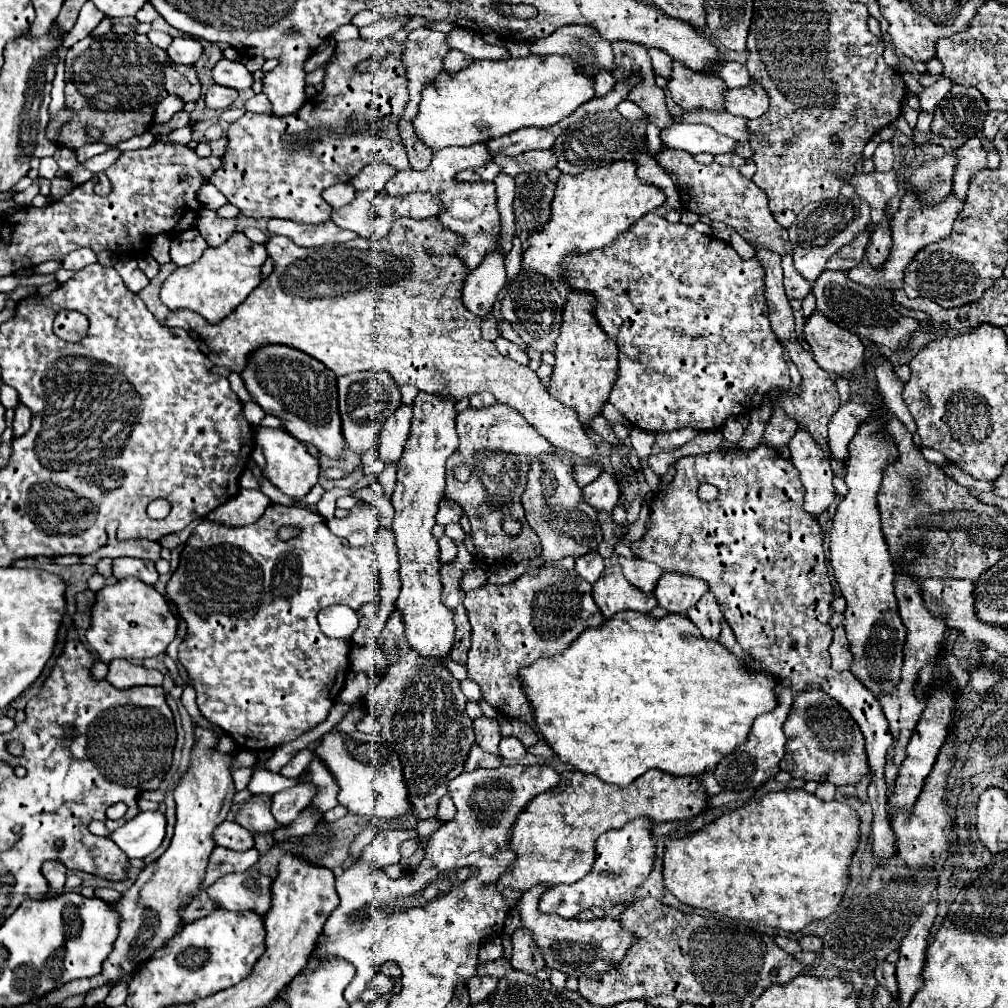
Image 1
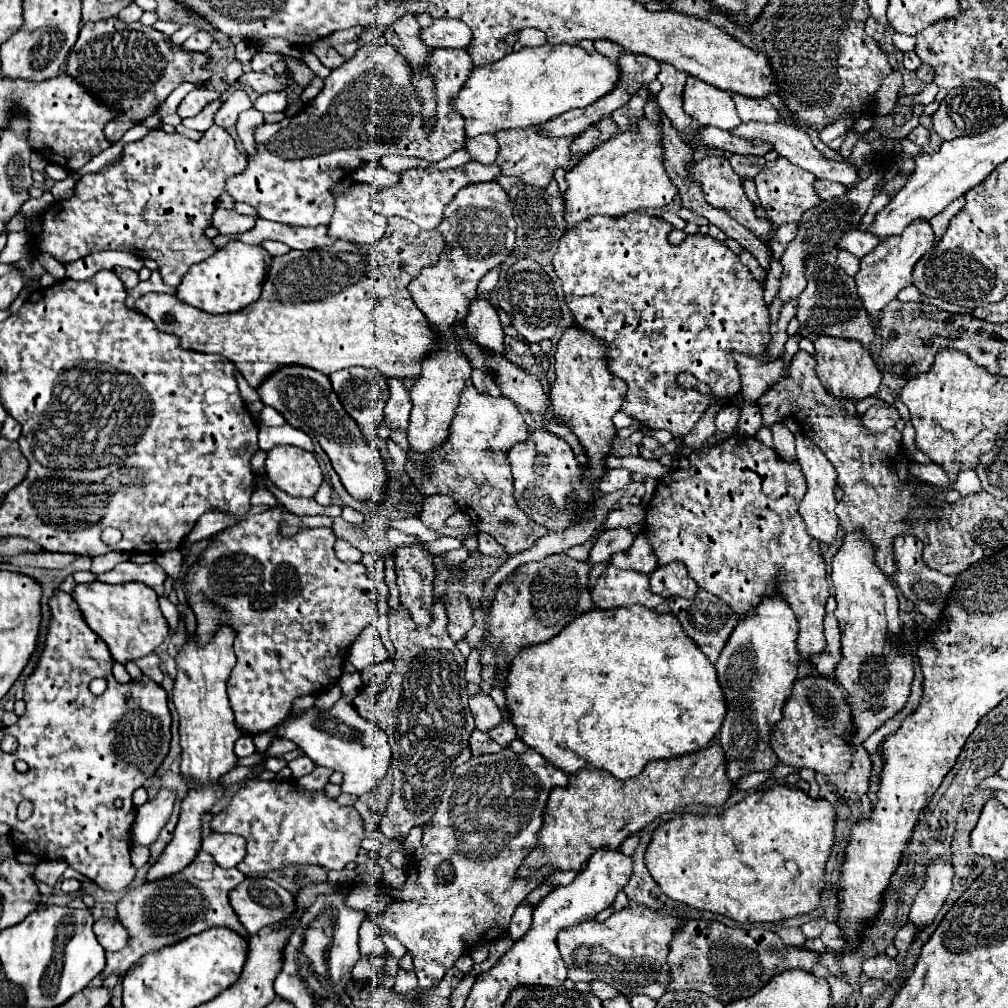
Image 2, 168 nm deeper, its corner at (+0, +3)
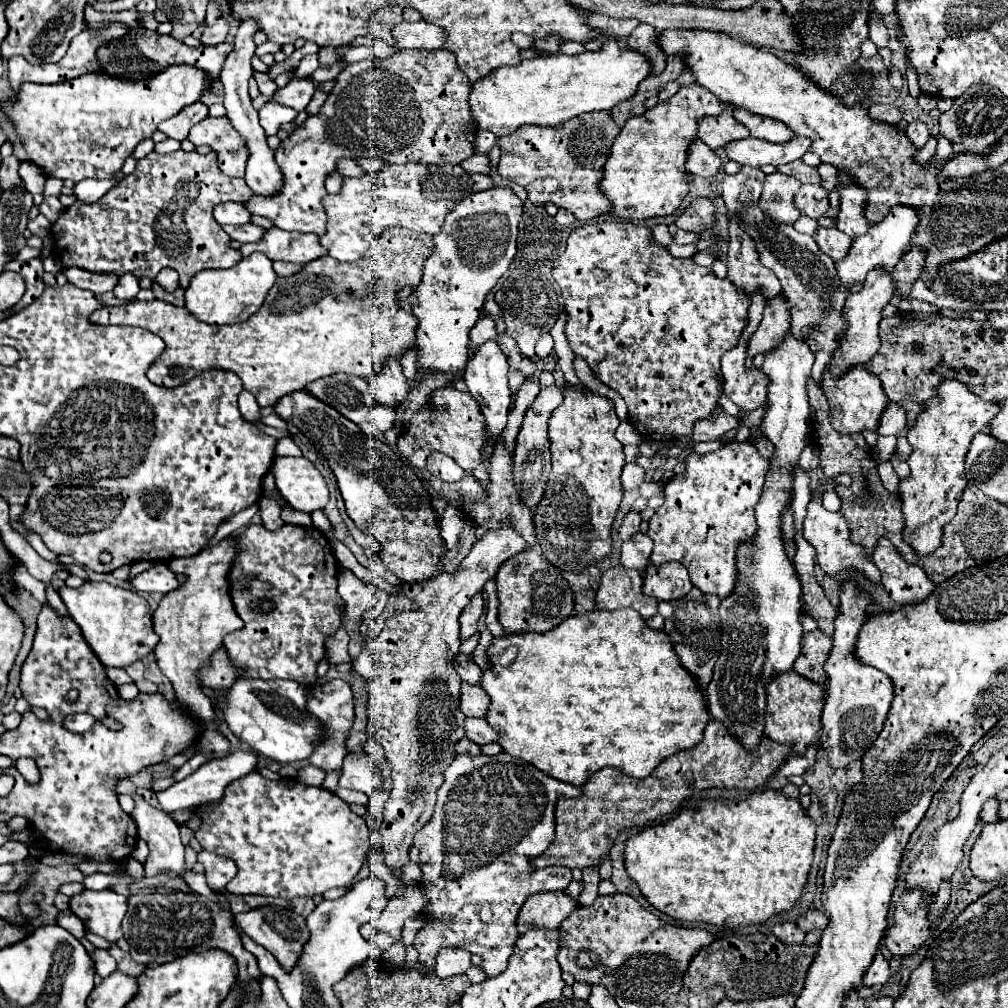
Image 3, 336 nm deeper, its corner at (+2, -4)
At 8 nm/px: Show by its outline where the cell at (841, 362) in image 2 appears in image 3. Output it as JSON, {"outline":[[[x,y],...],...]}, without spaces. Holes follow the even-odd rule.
{"outline":[[[853,366],[847,372],[843,372],[839,378],[835,378],[831,370],[825,368],[821,388],[829,402],[829,422],[837,432],[853,434],[853,432],[863,432],[865,428],[877,430],[879,416],[887,406],[887,396],[883,392],[881,380],[871,370],[867,370],[865,366]]]}

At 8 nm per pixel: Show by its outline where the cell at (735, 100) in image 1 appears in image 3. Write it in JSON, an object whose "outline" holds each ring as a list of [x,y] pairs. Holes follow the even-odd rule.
{"outline":[[[735,108],[733,116],[743,126],[749,128],[753,138],[761,138],[761,140],[769,140],[769,142],[789,142],[793,138],[789,126],[785,126],[779,120],[773,120],[773,118],[767,118],[767,116],[759,116],[759,114],[747,112],[743,108]]]}

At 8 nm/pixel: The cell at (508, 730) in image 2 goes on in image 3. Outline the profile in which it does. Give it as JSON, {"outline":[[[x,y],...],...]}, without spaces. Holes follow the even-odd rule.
{"outline":[[[467,718],[465,720],[465,736],[469,736],[469,740],[473,740],[479,746],[497,742],[497,732],[483,718]]]}

